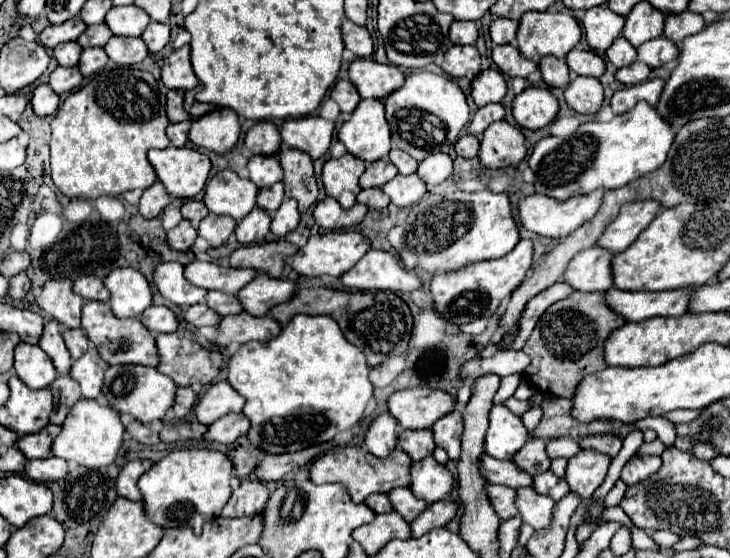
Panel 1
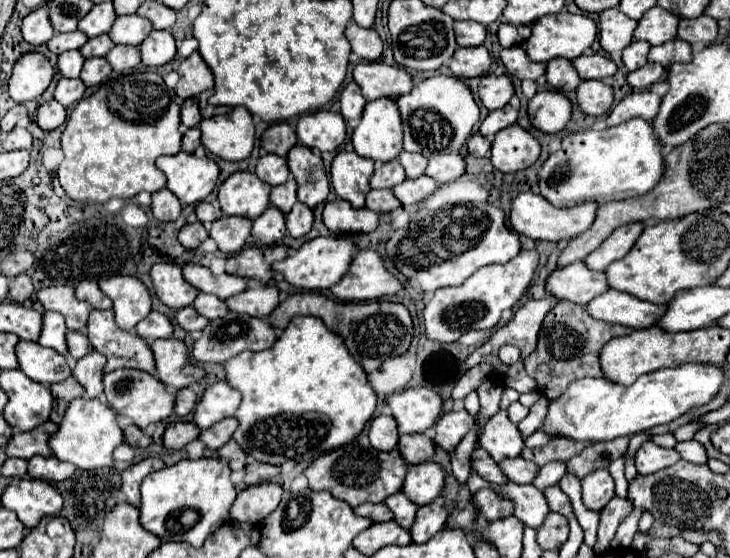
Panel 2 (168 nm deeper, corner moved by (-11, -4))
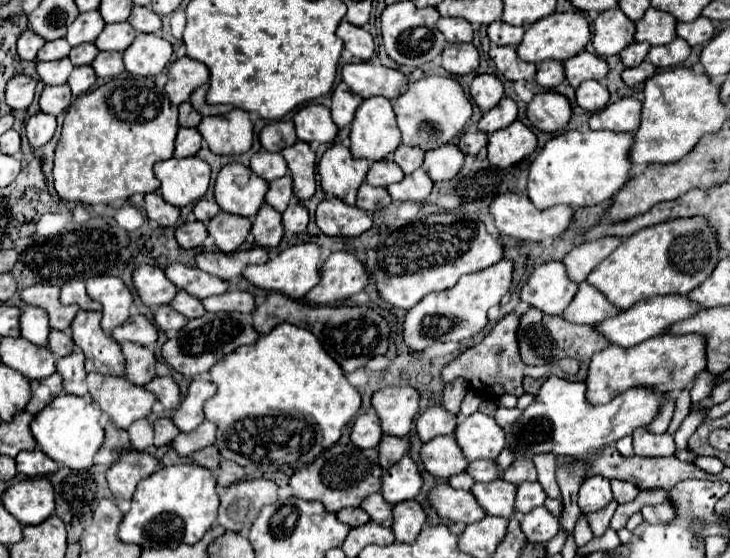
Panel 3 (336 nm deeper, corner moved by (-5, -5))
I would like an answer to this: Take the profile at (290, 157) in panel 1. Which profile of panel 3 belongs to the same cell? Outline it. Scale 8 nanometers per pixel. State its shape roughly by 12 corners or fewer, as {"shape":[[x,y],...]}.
{"shape":[[305,142],[285,148],[293,194],[315,194],[315,152]]}

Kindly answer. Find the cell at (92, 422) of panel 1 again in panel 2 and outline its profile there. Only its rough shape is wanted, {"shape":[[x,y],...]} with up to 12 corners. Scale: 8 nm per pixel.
{"shape":[[73,399],[51,451],[81,469],[113,465],[117,413]]}

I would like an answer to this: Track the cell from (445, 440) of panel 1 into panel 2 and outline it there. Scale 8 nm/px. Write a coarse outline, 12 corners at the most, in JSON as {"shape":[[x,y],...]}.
{"shape":[[463,411],[445,413],[435,423],[437,445],[453,453],[473,429]]}

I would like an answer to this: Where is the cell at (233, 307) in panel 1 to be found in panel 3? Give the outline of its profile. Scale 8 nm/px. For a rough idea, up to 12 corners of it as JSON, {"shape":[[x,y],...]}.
{"shape":[[179,290],[171,306],[185,318],[205,314],[201,300]]}

